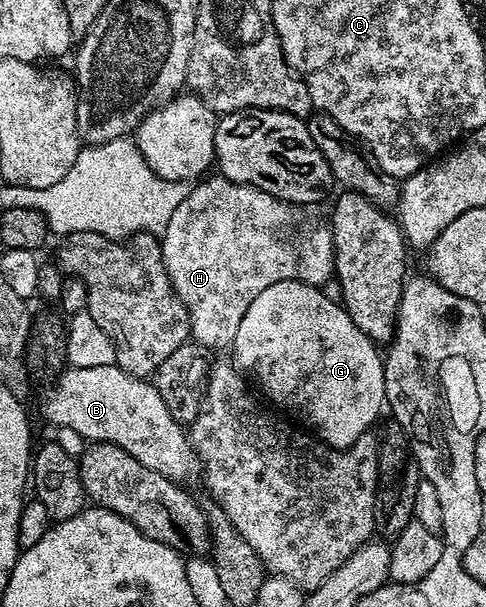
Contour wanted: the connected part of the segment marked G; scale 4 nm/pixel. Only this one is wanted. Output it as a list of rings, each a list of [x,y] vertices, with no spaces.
[[[283,281],[282,283],[274,283],[270,287],[266,287],[266,291],[262,291],[262,295],[258,295],[258,299],[254,299],[254,303],[250,303],[250,307],[246,307],[246,315],[242,315],[242,323],[238,323],[238,335],[234,335],[234,339],[232,340],[230,354],[232,353],[233,358],[231,357],[231,360],[234,362],[237,370],[243,371],[249,378],[252,376],[260,384],[261,390],[259,389],[259,392],[265,398],[268,396],[269,399],[267,398],[267,400],[273,406],[276,404],[281,405],[284,409],[289,409],[304,424],[301,426],[311,430],[319,440],[323,441],[331,449],[349,449],[359,437],[363,437],[365,433],[373,428],[372,424],[375,423],[376,416],[380,413],[380,408],[382,410],[385,408],[384,362],[381,350],[376,350],[379,349],[377,342],[371,341],[356,326],[354,319],[339,300],[331,301],[324,292],[323,288],[315,285],[307,285],[301,281]]]

